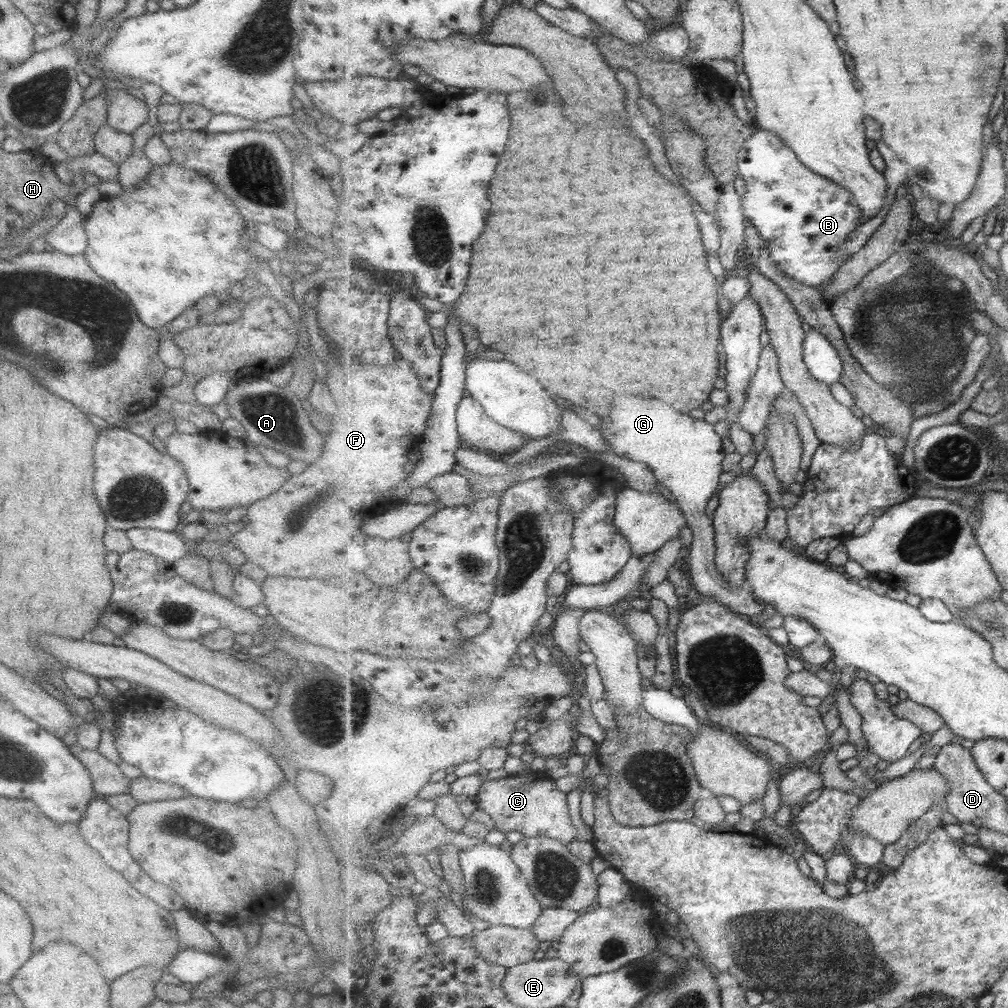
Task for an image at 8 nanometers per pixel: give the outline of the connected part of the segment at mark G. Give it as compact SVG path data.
M631 400L629 404L621 404L619 408L615 408L615 412L603 420L600 424L601 433L605 437L605 441L609 443L609 450L606 452L613 453L623 458L644 462L658 477L658 482L672 493L676 502L681 507L681 511L687 517L687 526L693 532L693 541L689 550L689 575L691 583L698 590L701 599L711 598L726 605L734 612L747 617L763 616L764 604L759 602L753 595L753 587L746 583L741 588L731 586L729 580L723 576L723 572L719 572L715 557L717 557L716 545L716 528L714 527L714 519L707 516L707 504L713 498L713 494L719 488L719 480L723 474L723 460L725 460L725 450L723 450L723 438L715 432L715 426L707 423L704 419L695 419L688 416L687 413L677 412L671 404L663 402L663 400Z

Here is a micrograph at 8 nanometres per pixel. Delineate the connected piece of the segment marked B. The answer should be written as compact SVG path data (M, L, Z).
M756 126L756 130L757 133L743 143L739 158L738 170L747 182L747 193L742 198L744 215L751 220L753 226L757 226L757 230L769 242L768 249L771 251L773 261L782 272L798 282L821 288L829 283L839 268L849 260L845 258L845 254L837 256L837 251L843 243L847 243L849 235L855 229L865 224L865 216L853 193L843 189L841 184L835 184L835 180L829 180L807 168L777 133L768 132L759 126Z

